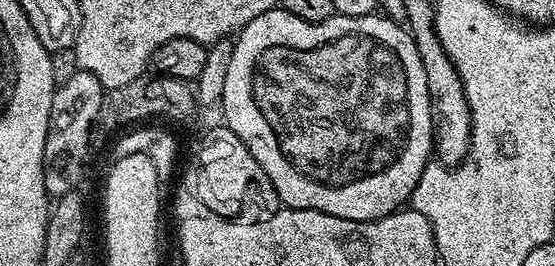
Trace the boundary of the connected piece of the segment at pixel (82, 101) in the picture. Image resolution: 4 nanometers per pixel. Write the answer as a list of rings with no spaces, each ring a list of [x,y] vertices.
[[[78,68],[67,84],[57,86],[51,100],[51,116],[47,128],[47,140],[43,148],[43,184],[54,199],[76,191],[85,174],[85,157],[90,157],[88,136],[93,122],[99,115],[100,102],[106,94],[104,86],[91,76],[91,72]]]

